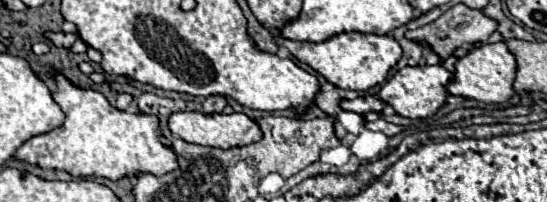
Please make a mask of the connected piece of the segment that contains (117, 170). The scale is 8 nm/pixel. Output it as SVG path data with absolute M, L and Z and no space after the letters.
M57 74L53 82L57 88L53 98L61 106L65 122L47 134L27 140L17 150L17 160L39 168L65 170L71 176L93 176L109 180L121 180L141 172L163 176L179 168L175 152L161 142L157 116L121 112L113 108L101 92L77 88L63 74Z

